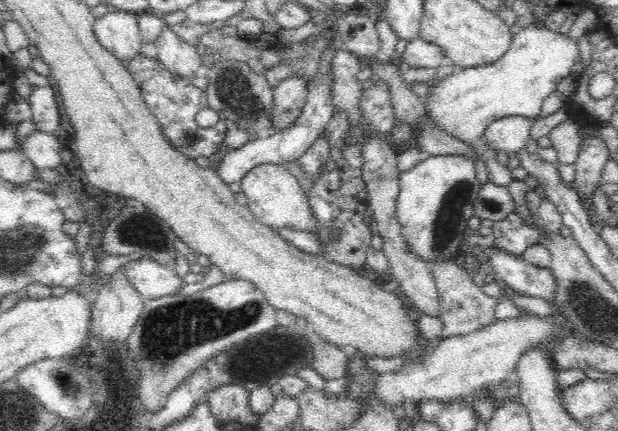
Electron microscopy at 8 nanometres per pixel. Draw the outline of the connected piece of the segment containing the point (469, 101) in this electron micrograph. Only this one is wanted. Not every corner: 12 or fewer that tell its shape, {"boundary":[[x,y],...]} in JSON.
{"boundary":[[535,22],[496,61],[456,69],[423,98],[474,148],[489,182],[511,170],[483,143],[505,116],[538,118],[579,58]]}

